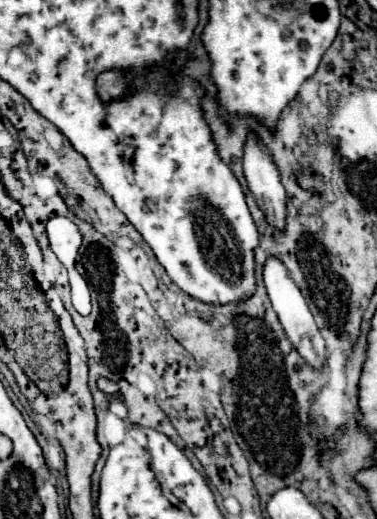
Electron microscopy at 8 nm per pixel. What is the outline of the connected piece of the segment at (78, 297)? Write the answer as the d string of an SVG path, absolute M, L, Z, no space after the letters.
M70 269L70 287L72 287L72 303L76 311L82 315L88 315L90 313L90 291L88 291L86 281L74 269Z

